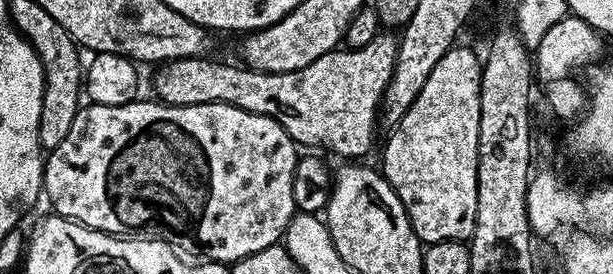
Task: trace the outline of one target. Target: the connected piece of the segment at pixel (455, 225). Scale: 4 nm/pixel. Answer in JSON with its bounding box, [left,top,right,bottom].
[383,45,482,244]

